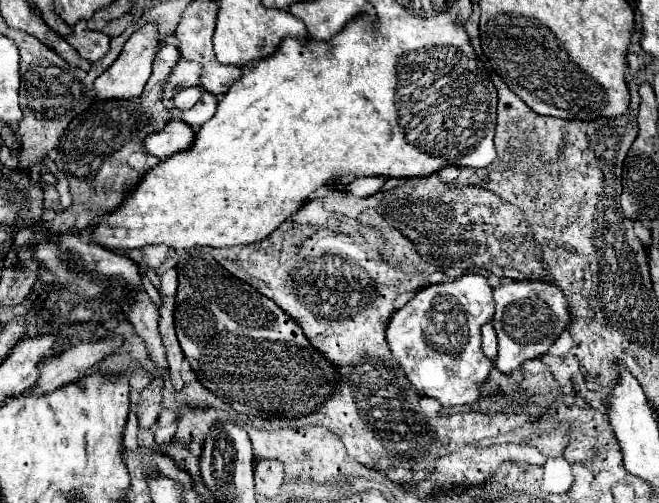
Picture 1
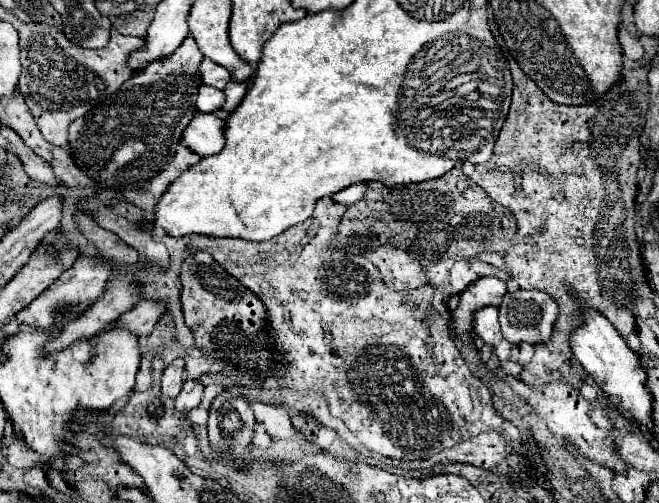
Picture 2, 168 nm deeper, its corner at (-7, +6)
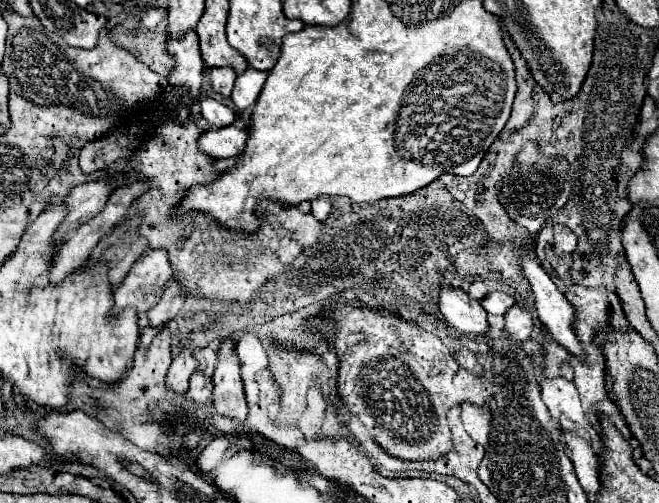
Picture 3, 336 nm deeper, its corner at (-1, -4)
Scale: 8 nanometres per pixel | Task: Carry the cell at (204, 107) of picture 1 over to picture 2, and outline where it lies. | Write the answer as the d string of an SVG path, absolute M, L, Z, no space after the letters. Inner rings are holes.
M229 81L227 87L223 89L223 93L225 93L225 103L223 103L221 111L231 113L231 111L239 105L239 101L241 101L241 97L245 95L245 89L249 89L249 85L251 85L251 81L249 81L249 83L235 83L235 81Z

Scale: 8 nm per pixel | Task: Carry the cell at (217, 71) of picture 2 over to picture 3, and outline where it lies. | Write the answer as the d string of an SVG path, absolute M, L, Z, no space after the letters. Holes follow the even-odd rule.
M213 67L213 69L209 71L209 75L211 75L211 81L213 81L213 89L215 89L217 93L229 97L231 91L233 91L235 77L237 77L235 71L233 71L233 67Z

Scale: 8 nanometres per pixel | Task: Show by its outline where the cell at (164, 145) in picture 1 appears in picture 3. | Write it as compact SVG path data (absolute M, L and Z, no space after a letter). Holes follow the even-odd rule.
M229 125L223 129L209 129L199 139L199 149L215 159L229 159L237 157L245 151L247 145L247 131L237 125Z

